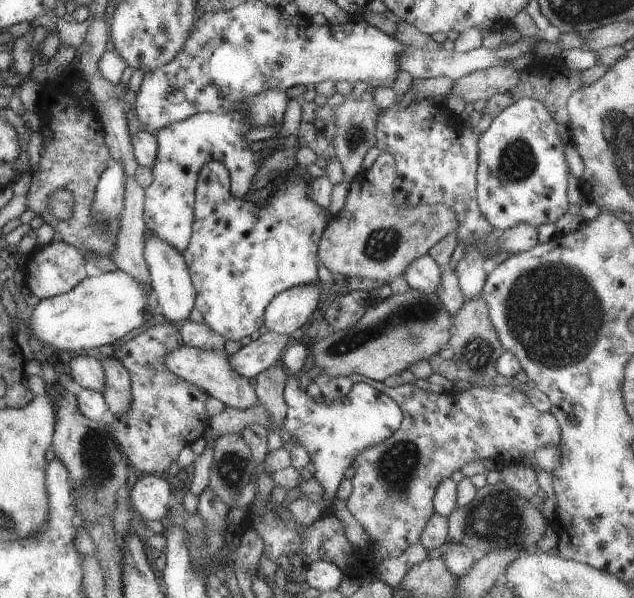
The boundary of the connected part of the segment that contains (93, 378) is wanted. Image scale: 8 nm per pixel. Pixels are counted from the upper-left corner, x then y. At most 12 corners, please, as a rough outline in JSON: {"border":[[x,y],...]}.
{"border":[[98,353],[66,359],[81,388],[103,394],[104,371]]}

